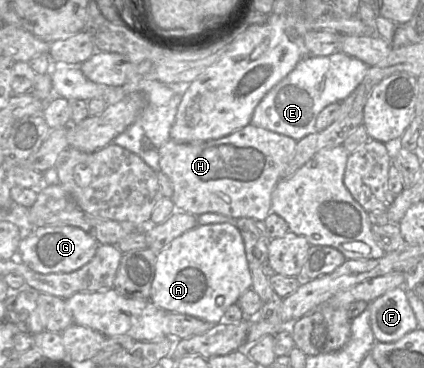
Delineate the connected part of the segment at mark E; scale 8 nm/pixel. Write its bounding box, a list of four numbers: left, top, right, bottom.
[250,51,369,141]

